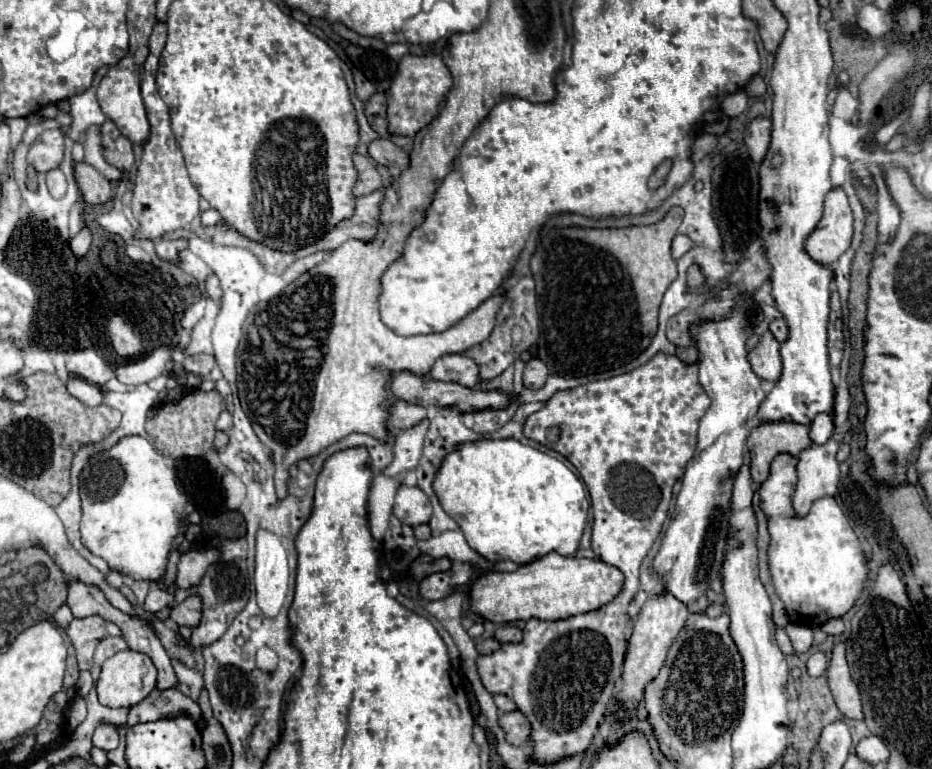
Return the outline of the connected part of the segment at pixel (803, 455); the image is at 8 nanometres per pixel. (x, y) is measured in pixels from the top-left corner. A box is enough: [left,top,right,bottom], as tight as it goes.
[792,440,840,516]

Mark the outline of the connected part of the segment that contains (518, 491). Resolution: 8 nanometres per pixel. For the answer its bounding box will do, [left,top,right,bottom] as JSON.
[434,440,588,564]

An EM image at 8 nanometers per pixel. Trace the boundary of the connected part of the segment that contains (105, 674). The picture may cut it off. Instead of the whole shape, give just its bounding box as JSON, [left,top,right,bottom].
[96,650,158,708]

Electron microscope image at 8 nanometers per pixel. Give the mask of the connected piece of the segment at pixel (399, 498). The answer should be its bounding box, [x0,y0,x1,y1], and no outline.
[394,486,432,526]

